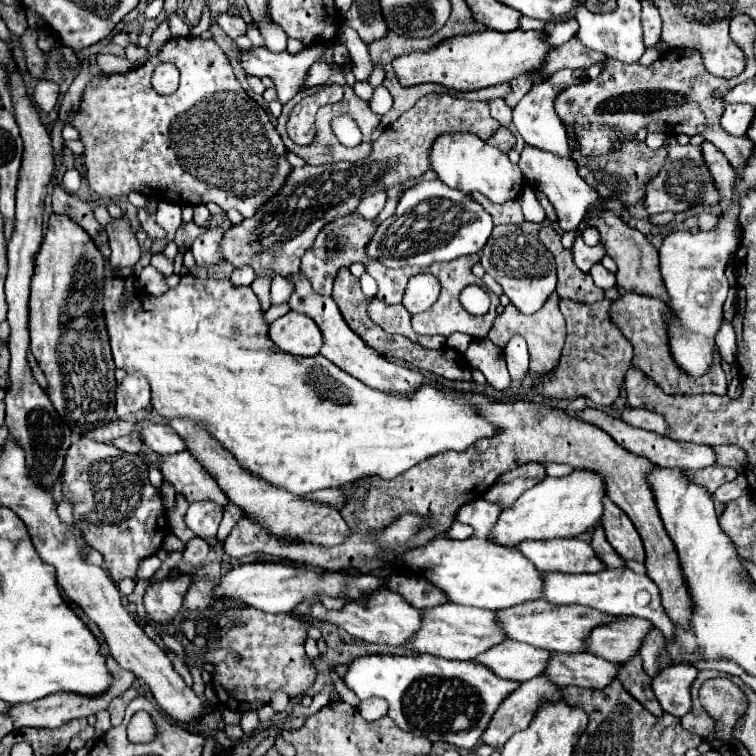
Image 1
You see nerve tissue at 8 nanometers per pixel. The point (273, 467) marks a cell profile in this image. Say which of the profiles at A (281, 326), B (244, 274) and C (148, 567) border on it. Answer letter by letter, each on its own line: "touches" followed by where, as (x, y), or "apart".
A: touches (285, 351)
B: touches (237, 285)
C: apart

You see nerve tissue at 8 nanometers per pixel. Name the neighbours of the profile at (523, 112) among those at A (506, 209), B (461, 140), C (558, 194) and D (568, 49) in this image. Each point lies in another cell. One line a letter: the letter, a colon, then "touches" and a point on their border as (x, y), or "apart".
A: apart
B: apart
C: touches (549, 151)
D: touches (561, 69)

